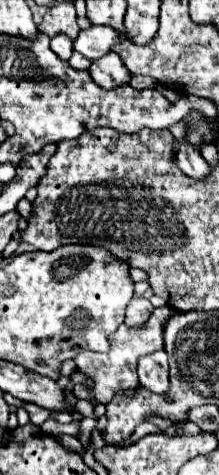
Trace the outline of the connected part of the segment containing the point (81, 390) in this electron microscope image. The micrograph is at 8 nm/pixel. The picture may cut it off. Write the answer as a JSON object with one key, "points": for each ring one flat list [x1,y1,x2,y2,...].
{"points":[[164,305,164,307,156,307,154,313,150,315,150,319,146,321,144,327,128,327,126,323,122,323,118,327,116,333,110,335,110,351,108,353,92,353,92,351,80,351,76,355,76,369,82,371,90,381,92,381,92,387,84,385,84,383,76,383,72,387,74,395,78,399,86,399,86,401,92,401,96,399,98,403,108,403,112,399,112,395,116,391,122,391,122,389,136,389,140,383,138,383,138,375,136,375,136,361,144,355,150,355,152,351,160,351,164,349,164,323,168,323,168,319,172,315,176,315,180,311]]}

